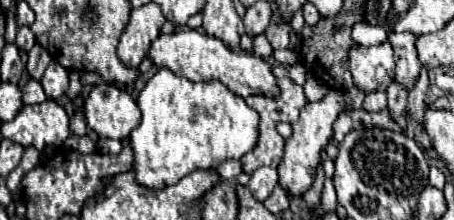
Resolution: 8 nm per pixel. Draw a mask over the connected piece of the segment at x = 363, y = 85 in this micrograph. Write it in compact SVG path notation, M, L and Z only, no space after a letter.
M391 43L381 45L355 45L349 51L349 67L355 87L369 95L373 91L387 91L395 77L395 57Z

